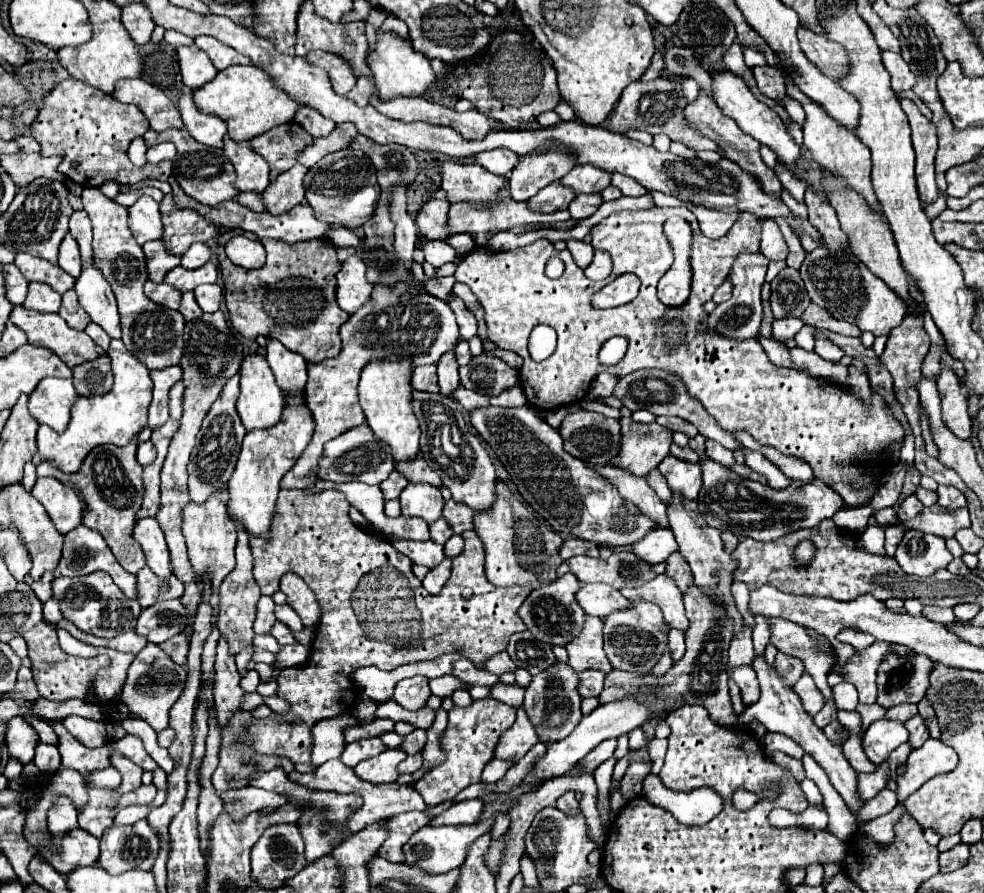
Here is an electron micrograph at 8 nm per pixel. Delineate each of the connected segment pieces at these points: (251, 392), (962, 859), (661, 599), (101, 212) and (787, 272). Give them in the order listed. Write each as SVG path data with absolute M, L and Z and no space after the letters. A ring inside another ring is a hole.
M248 355L240 365L240 397L236 403L240 419L246 429L266 429L278 421L284 409L284 393L274 381L274 373L268 369L268 361L262 355Z
M960 843L946 853L940 853L940 873L950 873L964 867L968 861L968 845Z
M656 575L652 581L642 585L642 589L622 589L622 593L630 601L650 601L658 605L664 613L666 623L672 629L680 629L680 631L688 629L690 621L686 619L684 613L682 593L668 575Z
M84 187L82 203L94 229L94 241L92 241L94 265L102 271L102 275L106 277L116 295L118 313L122 319L122 341L126 349L134 357L138 357L138 361L142 361L148 369L166 369L170 365L178 365L184 347L182 339L184 321L180 317L180 311L162 309L162 305L154 305L142 293L142 287L148 281L146 259L142 247L134 241L126 225L126 207L116 205L100 189L94 187Z
M786 267L774 277L770 297L774 317L786 317L786 315L800 317L810 303L812 301L806 293L804 281L800 279L800 273L796 269Z

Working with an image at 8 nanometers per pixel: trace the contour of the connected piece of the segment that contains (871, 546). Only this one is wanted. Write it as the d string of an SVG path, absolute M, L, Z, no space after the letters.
M870 525L860 535L862 545L872 555L884 555L884 529L880 525Z

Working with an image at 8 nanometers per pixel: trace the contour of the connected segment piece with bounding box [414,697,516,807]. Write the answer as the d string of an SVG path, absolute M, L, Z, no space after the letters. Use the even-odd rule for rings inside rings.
M480 699L474 701L470 707L454 707L448 713L448 727L440 739L442 749L446 751L446 761L432 771L428 771L420 781L414 783L416 791L424 797L428 807L436 807L444 803L446 799L456 797L462 789L466 789L472 783L480 783L480 775L484 765L494 757L494 747L498 743L498 737L508 729L516 719L516 709L510 705L504 705L494 699Z

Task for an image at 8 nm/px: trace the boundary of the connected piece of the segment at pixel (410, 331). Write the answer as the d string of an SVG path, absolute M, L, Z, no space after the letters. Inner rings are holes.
M384 285L374 287L372 297L358 313L350 315L350 319L340 327L342 351L334 359L324 359L320 363L308 363L308 385L306 385L306 403L314 413L316 429L312 441L306 445L304 453L298 457L290 473L282 477L282 489L304 489L318 479L312 469L322 459L324 443L346 433L352 427L366 423L362 407L358 403L358 379L360 369L372 359L388 359L388 361L412 361L414 367L436 363L442 353L450 351L458 341L458 323L452 309L436 299L430 293L406 293L406 285L396 285L392 291L384 289Z

